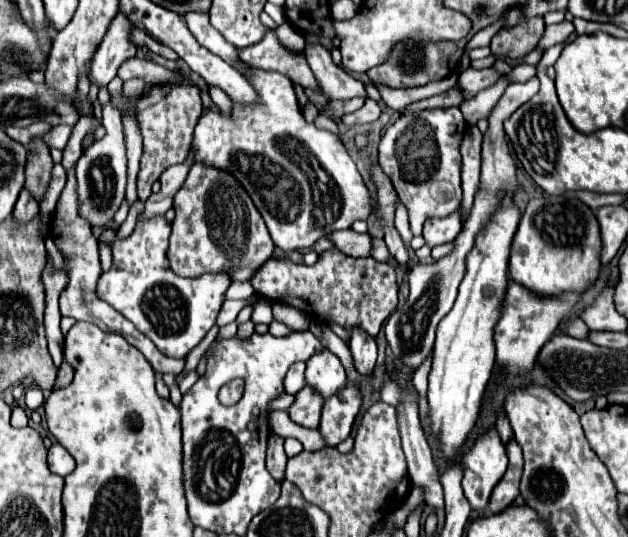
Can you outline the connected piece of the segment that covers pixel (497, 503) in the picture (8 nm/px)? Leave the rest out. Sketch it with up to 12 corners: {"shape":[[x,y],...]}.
{"shape":[[515,439],[507,443],[509,467],[495,485],[489,509],[499,513],[519,495],[523,455]]}

